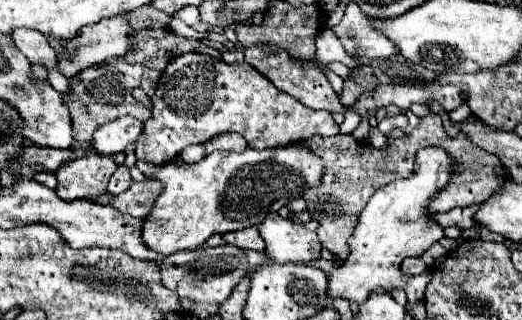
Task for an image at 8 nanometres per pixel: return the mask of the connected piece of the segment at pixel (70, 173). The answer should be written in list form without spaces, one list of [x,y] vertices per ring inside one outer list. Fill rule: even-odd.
[[[86,155],[62,165],[56,171],[58,197],[66,201],[74,199],[92,199],[106,191],[108,179],[116,171],[116,163],[106,155]]]

